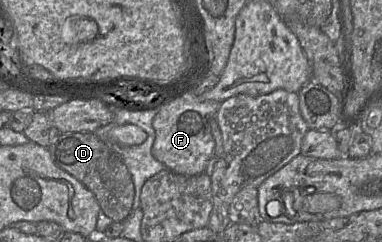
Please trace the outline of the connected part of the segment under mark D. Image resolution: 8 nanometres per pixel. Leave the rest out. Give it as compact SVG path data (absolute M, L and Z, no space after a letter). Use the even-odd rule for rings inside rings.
M94 132L61 133L48 151L54 163L69 173L88 190L100 205L102 212L113 222L124 222L132 211L135 187L128 168L110 144Z

